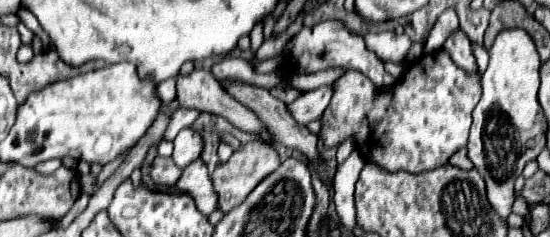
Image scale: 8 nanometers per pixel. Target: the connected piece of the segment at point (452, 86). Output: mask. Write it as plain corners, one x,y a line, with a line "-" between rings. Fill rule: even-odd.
444,50
416,60
390,92
376,92
362,72
348,70
332,84
334,96
322,116
324,128
320,136
326,146
354,136
362,156
390,172
434,170
466,146
472,110
482,92
480,76
478,70
468,74
456,66

